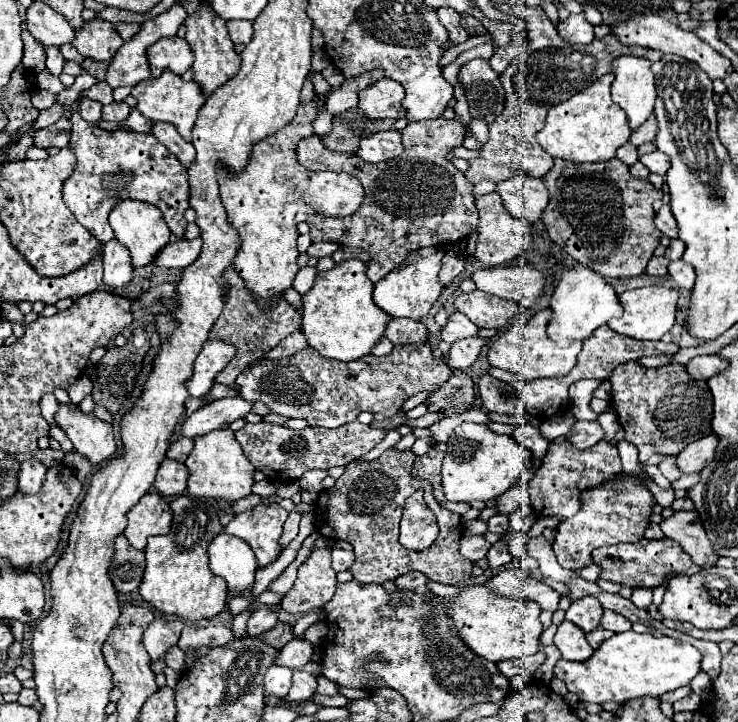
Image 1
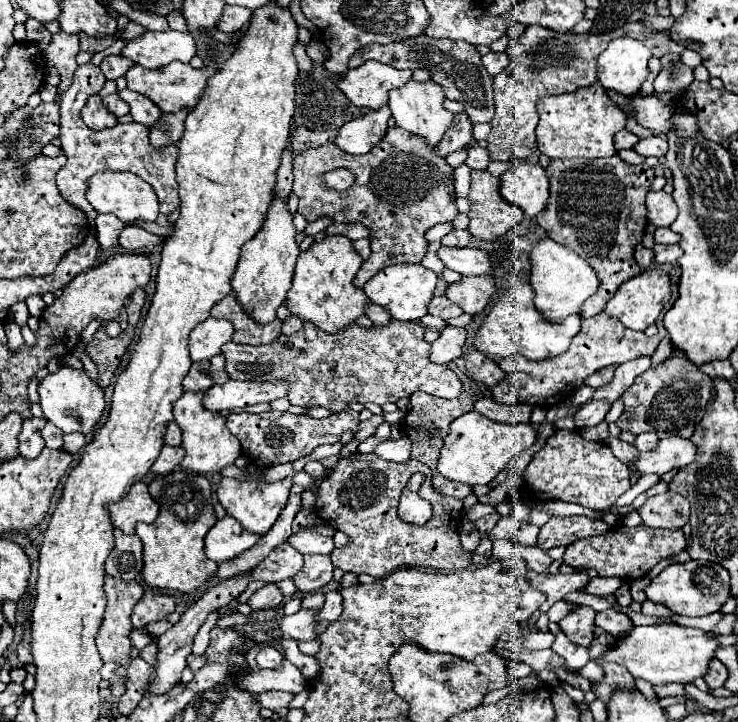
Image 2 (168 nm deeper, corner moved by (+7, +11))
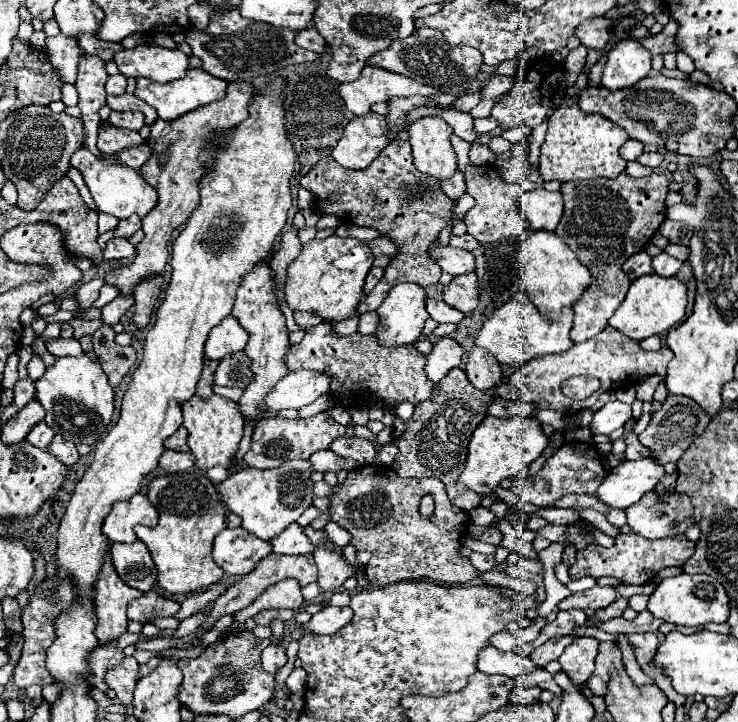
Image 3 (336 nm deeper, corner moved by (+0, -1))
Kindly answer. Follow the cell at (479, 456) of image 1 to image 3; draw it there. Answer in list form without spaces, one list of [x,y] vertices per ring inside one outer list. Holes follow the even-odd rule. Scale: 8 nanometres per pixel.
[[[487,416],[475,428],[475,432],[471,436],[465,470],[461,472],[461,476],[457,480],[461,486],[465,486],[477,494],[491,492],[499,486],[501,480],[515,478],[521,470],[527,470],[529,464],[541,456],[541,452],[547,448],[547,444],[549,444],[549,438],[543,432],[539,420],[525,418],[525,416],[499,420],[495,416]]]

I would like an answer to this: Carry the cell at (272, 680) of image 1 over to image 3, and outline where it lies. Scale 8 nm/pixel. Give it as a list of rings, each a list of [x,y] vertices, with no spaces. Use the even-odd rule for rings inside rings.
[[[269,644],[269,646],[261,652],[261,662],[263,662],[265,672],[277,674],[277,670],[287,664],[285,648],[283,648],[281,644]]]

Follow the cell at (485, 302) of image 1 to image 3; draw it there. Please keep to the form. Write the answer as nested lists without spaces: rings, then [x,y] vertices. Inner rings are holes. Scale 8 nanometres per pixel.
[[[473,272],[457,276],[449,286],[445,286],[443,300],[449,306],[457,308],[459,312],[471,314],[479,304],[479,282],[477,282],[477,276]]]

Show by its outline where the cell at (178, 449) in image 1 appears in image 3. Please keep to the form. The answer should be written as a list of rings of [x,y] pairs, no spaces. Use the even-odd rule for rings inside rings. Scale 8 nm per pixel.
[[[181,426],[169,440],[165,440],[165,448],[169,450],[179,450],[179,452],[187,452],[187,430]]]

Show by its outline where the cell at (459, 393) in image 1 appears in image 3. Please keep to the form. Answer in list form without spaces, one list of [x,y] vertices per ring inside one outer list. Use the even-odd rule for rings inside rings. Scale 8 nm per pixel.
[[[453,368],[441,382],[439,382],[437,396],[427,402],[415,406],[415,412],[409,420],[401,422],[395,418],[393,424],[393,442],[399,448],[399,454],[393,462],[393,470],[399,476],[415,476],[415,478],[439,478],[447,486],[449,500],[459,506],[461,510],[473,510],[481,504],[481,496],[459,486],[457,476],[463,472],[467,444],[471,440],[473,430],[483,422],[487,416],[487,408],[493,402],[493,396],[473,388],[461,368]]]

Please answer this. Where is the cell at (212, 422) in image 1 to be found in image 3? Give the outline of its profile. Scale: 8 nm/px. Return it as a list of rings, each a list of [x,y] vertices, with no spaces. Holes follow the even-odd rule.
[[[297,370],[289,372],[281,382],[275,384],[273,392],[265,394],[261,410],[265,412],[281,412],[287,408],[303,408],[329,392],[331,378],[321,372]]]

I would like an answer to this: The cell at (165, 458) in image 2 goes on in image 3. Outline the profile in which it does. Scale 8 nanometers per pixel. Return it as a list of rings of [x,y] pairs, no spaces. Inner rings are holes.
[[[165,450],[159,460],[159,468],[165,474],[175,474],[175,472],[185,472],[195,464],[195,458],[191,452],[175,452],[175,450]]]

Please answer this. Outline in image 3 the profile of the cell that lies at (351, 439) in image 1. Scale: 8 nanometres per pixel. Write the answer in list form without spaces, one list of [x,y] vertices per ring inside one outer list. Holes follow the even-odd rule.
[[[317,414],[303,420],[283,420],[283,418],[263,418],[257,422],[251,438],[251,448],[243,456],[247,466],[251,468],[277,468],[289,460],[309,460],[311,454],[319,450],[329,450],[331,442],[345,436],[345,426],[325,418],[325,414]]]

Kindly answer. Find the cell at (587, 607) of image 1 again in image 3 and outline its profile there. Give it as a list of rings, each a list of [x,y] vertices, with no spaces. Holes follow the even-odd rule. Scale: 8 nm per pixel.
[[[589,636],[575,638],[573,644],[569,644],[569,648],[565,648],[565,652],[559,658],[563,672],[567,672],[573,682],[585,684],[587,678],[593,674],[597,648],[599,648],[599,640],[595,638]]]

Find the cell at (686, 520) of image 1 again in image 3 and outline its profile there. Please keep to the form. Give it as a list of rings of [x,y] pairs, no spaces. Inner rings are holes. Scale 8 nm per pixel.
[[[655,492],[651,496],[647,494],[637,504],[629,506],[625,514],[631,530],[649,540],[681,536],[695,524],[693,504],[689,496],[683,494],[671,494],[665,498]]]

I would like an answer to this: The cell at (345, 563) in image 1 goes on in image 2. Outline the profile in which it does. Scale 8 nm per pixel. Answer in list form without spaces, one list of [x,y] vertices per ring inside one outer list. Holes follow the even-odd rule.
[[[302,528],[300,532],[290,534],[286,542],[302,554],[330,554],[334,550],[332,538],[322,536],[310,528]]]

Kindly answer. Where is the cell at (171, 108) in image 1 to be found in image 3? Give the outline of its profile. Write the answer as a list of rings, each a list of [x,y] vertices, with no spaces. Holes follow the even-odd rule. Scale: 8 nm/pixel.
[[[191,68],[185,78],[173,80],[173,82],[167,82],[167,84],[157,84],[153,80],[147,80],[147,78],[137,78],[135,96],[145,100],[149,106],[153,106],[161,120],[175,120],[175,118],[187,114],[189,110],[195,110],[199,106],[205,106],[205,104],[211,104],[215,100],[225,98],[225,90],[227,90],[225,80],[219,80],[211,74],[207,74],[205,70],[193,70]]]

